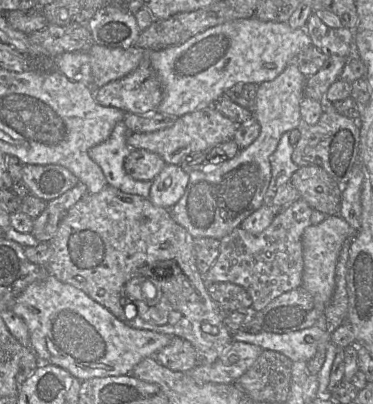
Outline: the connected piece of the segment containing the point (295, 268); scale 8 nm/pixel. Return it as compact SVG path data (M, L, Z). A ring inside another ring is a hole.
M302 198L285 211L274 216L271 224L261 233L253 235L240 226L220 240L220 253L204 275L207 284L230 282L243 287L251 297L252 308L260 311L281 294L302 284L302 235L311 225L310 205Z

